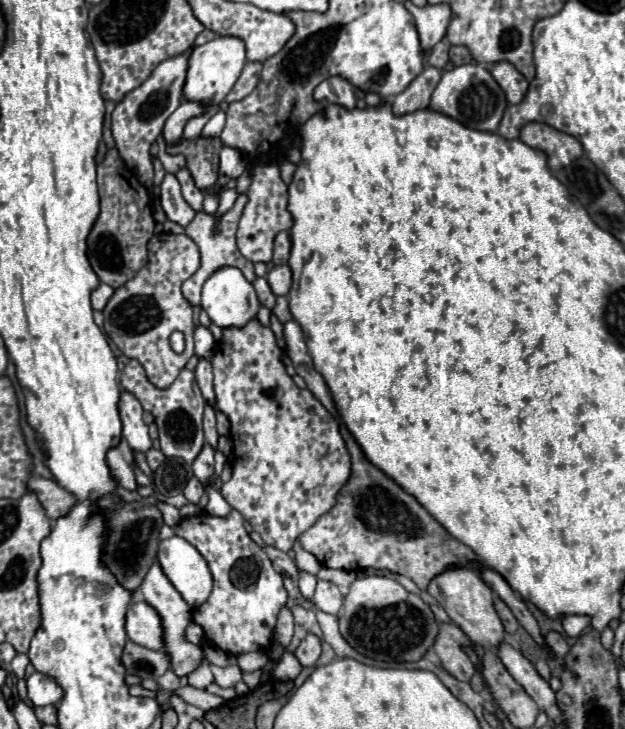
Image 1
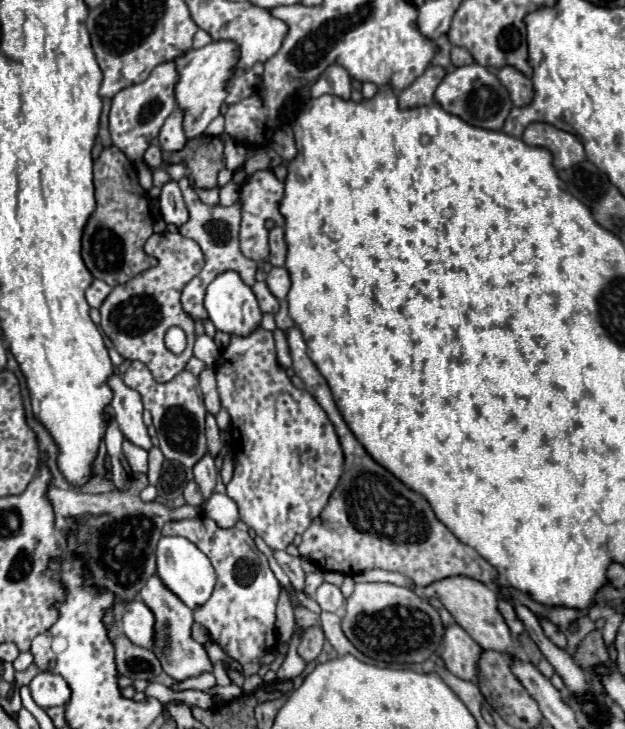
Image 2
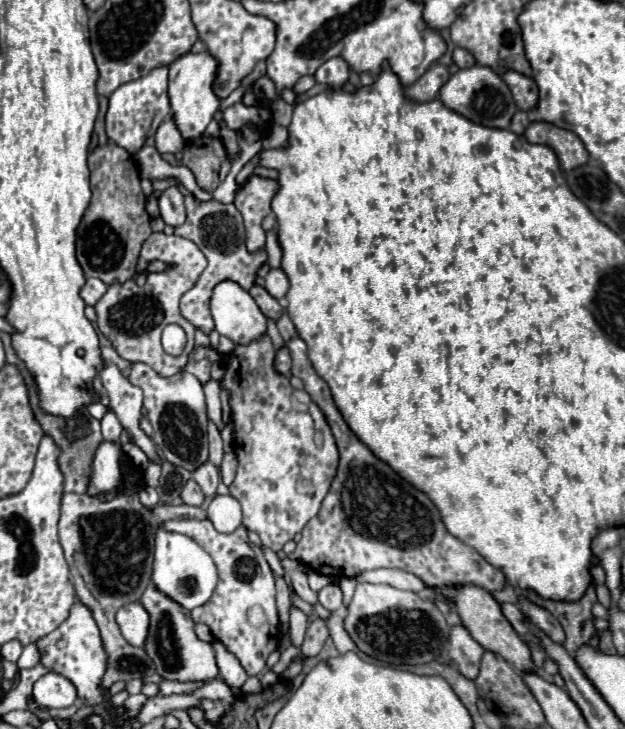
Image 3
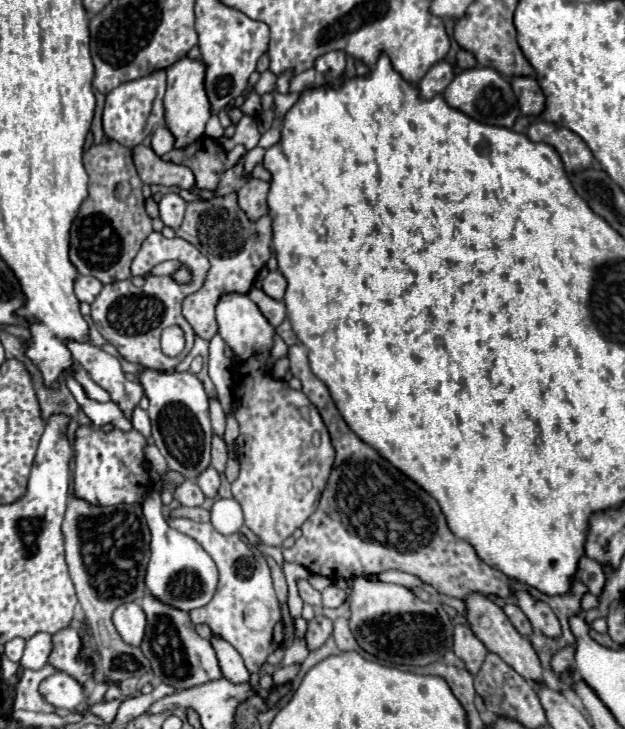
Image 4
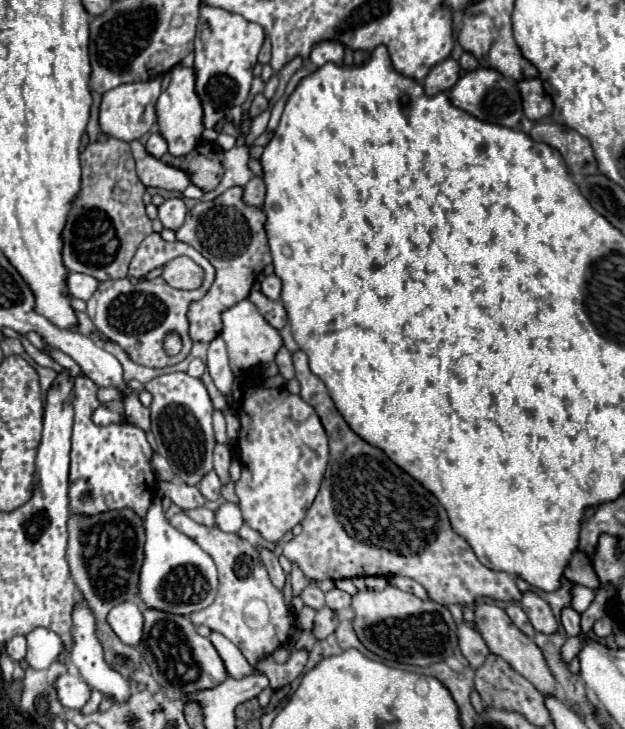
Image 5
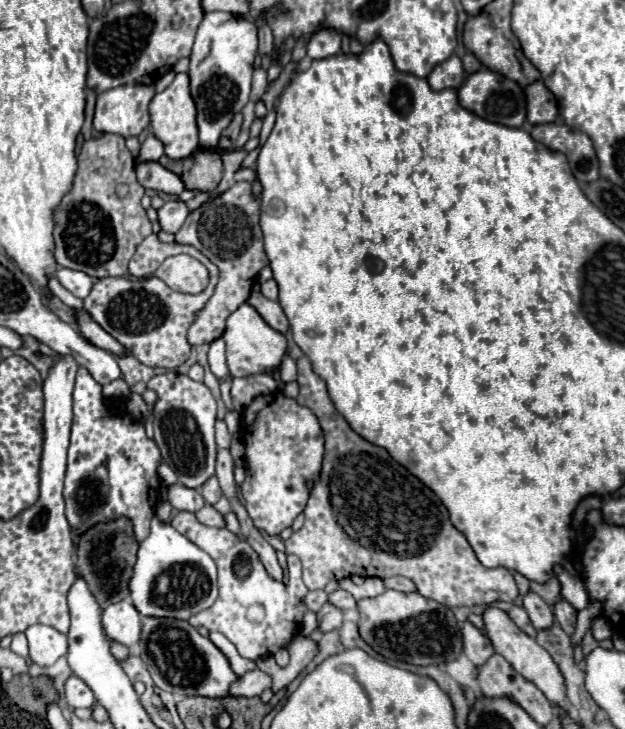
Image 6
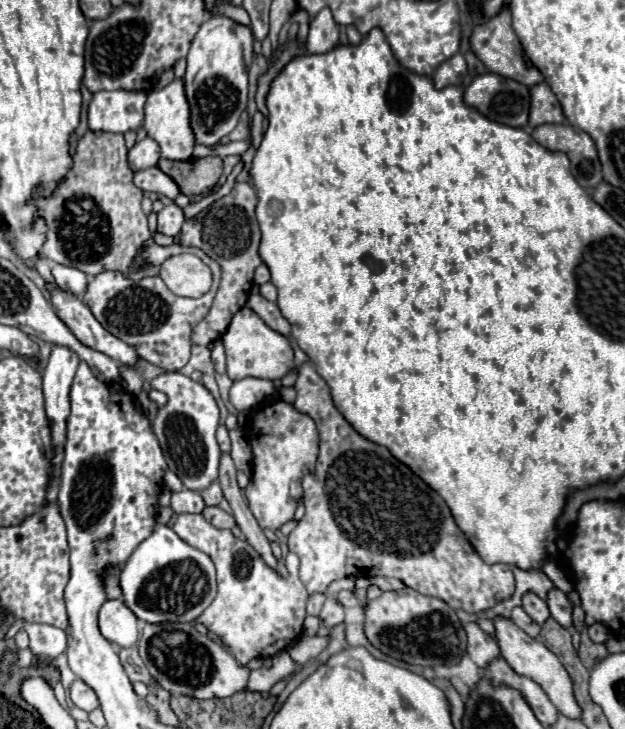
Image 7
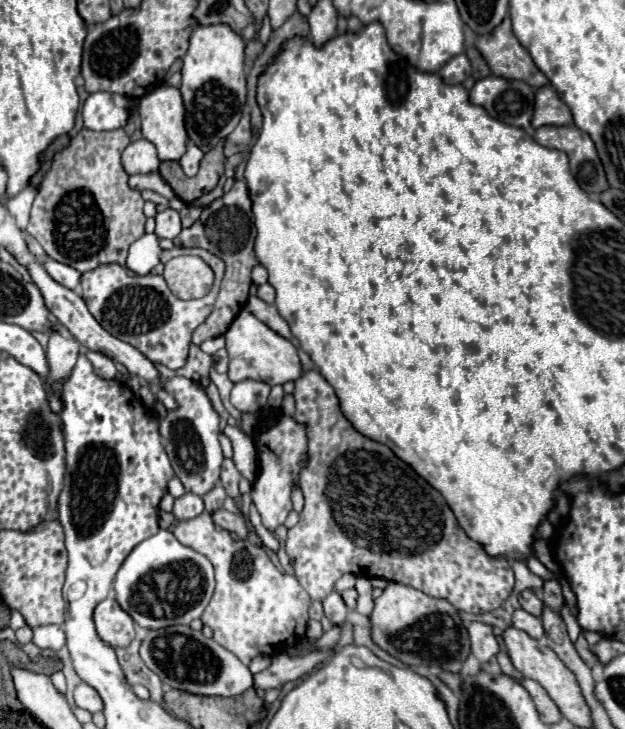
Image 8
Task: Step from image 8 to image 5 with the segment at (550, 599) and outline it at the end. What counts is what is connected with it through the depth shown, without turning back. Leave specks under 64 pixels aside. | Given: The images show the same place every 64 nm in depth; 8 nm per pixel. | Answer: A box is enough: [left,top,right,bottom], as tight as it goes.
[560,606,580,634]

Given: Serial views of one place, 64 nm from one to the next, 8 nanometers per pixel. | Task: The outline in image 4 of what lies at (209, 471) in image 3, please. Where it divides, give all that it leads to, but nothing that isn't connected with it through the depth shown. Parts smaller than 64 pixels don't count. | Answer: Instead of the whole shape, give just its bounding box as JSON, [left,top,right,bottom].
[196,466,220,498]

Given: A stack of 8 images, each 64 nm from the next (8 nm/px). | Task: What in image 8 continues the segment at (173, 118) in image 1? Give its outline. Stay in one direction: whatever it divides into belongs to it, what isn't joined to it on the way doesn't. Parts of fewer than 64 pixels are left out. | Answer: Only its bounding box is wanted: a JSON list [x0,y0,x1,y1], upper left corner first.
[122,138,160,174]

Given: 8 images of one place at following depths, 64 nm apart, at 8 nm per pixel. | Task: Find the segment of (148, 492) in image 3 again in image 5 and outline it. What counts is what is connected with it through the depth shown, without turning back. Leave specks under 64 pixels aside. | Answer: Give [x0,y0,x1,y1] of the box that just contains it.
[138,496,216,616]

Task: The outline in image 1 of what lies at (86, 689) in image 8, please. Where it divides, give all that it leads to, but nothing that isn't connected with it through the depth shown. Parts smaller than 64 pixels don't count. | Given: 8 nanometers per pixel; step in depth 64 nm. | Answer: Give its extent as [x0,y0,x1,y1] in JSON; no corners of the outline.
[26,672,64,706]

